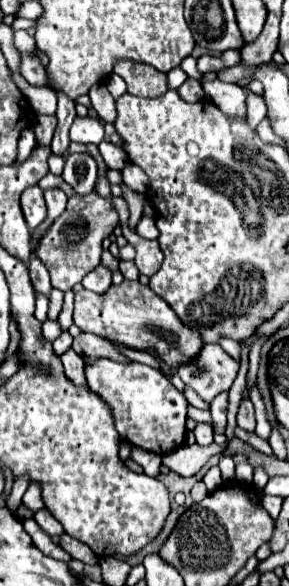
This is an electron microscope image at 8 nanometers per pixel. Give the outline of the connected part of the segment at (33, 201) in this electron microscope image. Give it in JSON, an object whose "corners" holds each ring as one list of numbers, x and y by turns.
{"corners":[[38,185,28,187,24,191,24,195,20,197,20,203,22,203,22,213,24,213,24,219,26,219,28,227,36,229,44,221,44,215,48,215,42,189]]}

